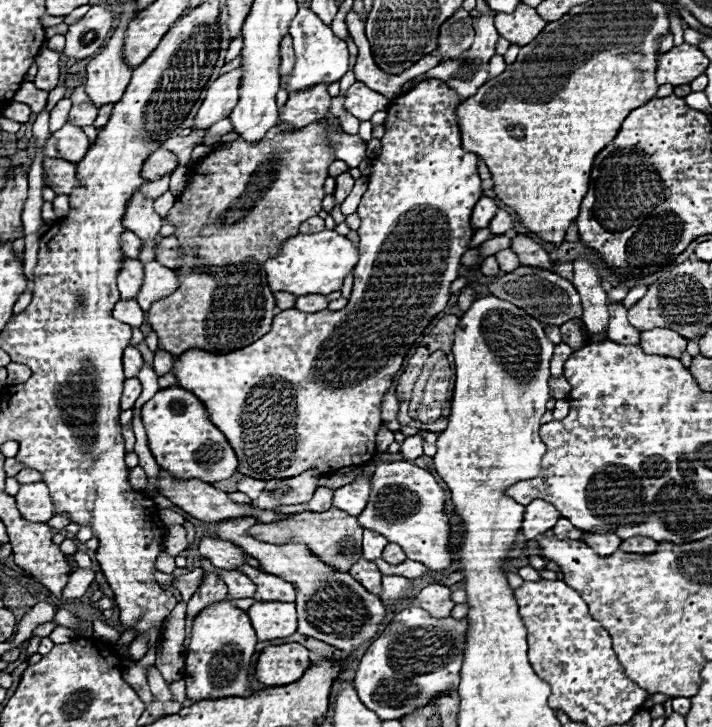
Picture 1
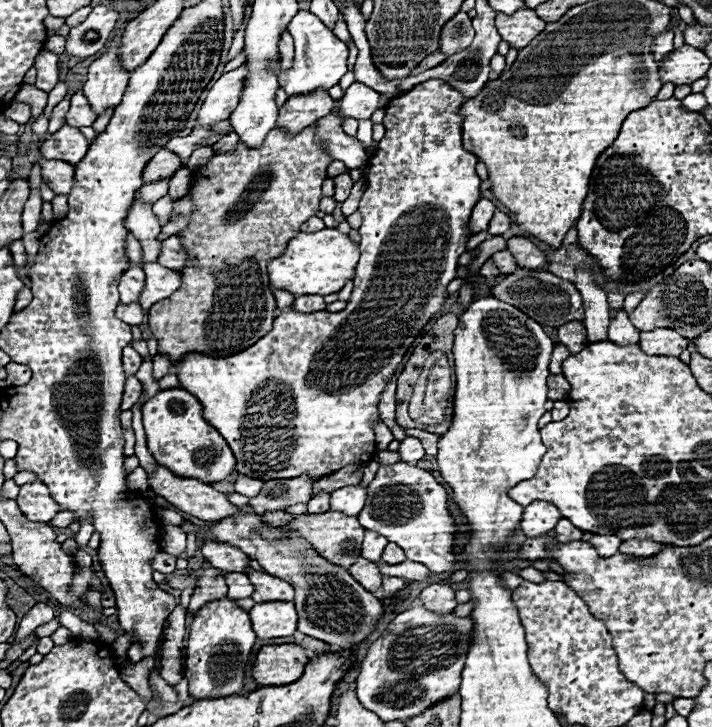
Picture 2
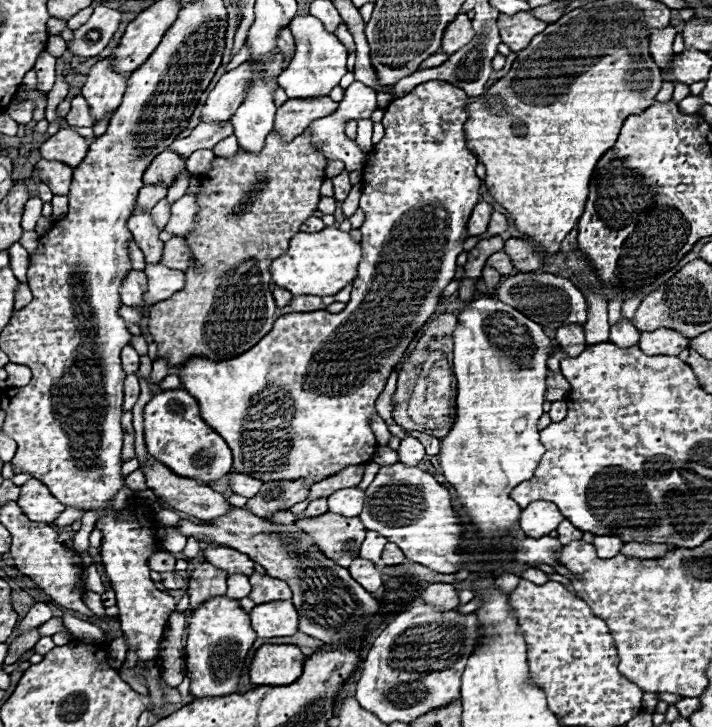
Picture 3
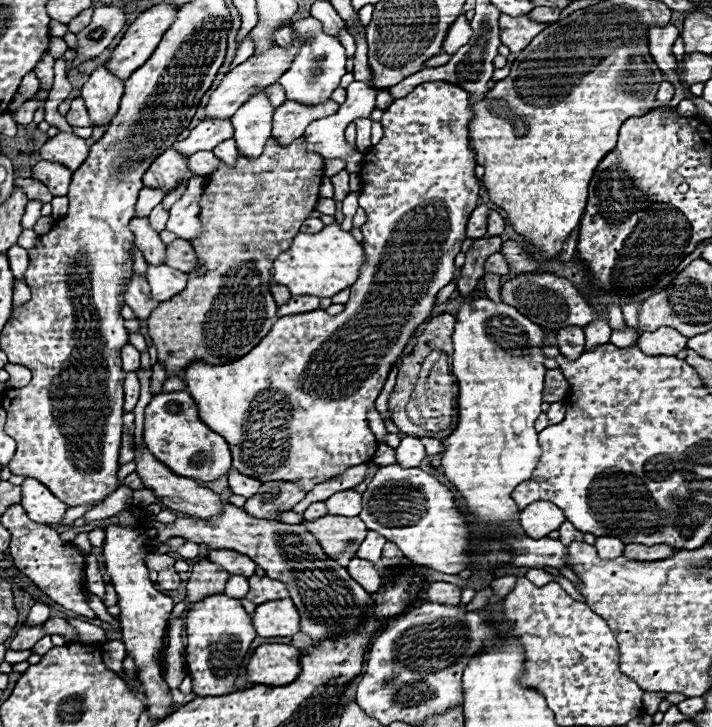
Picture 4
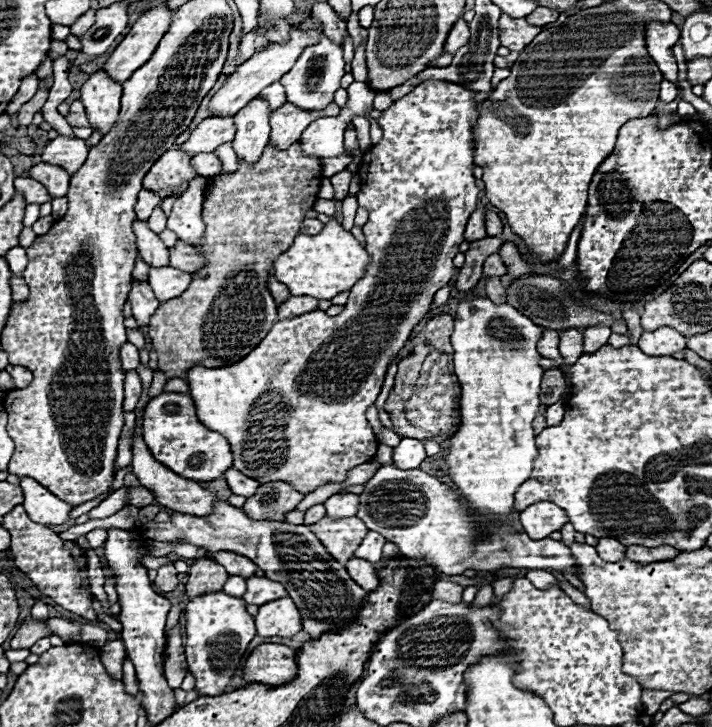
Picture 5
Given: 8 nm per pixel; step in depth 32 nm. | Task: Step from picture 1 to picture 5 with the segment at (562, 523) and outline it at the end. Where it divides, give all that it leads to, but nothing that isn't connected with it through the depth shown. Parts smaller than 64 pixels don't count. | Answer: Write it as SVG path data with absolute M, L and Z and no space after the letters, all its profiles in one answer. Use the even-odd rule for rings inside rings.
M566 524L562 530L562 542L566 544L566 546L570 546L570 544L574 544L574 542L584 542L584 536L580 534L580 532L574 532L574 528L572 528L572 524Z

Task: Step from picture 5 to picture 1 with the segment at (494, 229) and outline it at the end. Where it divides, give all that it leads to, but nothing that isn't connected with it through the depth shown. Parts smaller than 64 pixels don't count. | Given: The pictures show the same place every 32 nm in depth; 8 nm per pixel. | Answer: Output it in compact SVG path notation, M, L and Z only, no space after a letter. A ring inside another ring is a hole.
M498 210L496 212L496 216L492 218L492 222L490 222L490 232L494 234L494 236L500 236L500 234L504 234L504 232L508 232L510 228L514 226L514 218L508 214L508 212L504 212L504 210Z

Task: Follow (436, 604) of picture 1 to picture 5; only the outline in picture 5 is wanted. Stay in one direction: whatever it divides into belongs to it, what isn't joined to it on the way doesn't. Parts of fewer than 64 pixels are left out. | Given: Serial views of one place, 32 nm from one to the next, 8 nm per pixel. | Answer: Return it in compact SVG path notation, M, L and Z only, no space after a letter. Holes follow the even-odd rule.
M440 580L434 584L434 592L432 596L436 600L446 600L446 602L460 602L462 600L462 592L464 592L464 586L456 584L456 582L450 582L450 580Z

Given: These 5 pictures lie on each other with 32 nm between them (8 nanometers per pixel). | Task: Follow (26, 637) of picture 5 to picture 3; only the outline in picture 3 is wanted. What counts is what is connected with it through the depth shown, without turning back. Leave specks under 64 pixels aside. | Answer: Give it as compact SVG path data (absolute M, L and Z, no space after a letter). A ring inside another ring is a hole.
M32 628L32 630L28 630L28 632L20 634L20 636L16 636L8 650L10 650L10 652L14 652L14 654L22 654L22 652L26 652L26 650L34 648L34 644L36 644L40 638L42 638L42 636L40 636L38 628Z

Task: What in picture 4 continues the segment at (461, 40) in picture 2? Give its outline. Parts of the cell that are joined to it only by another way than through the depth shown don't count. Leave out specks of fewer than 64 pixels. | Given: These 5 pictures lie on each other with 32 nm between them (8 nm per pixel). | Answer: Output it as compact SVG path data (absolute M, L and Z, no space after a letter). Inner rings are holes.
M460 16L460 18L450 26L442 50L444 50L446 54L454 54L460 46L468 44L470 36L472 36L472 32L470 32L470 24L468 24L468 20L466 20L464 16Z

